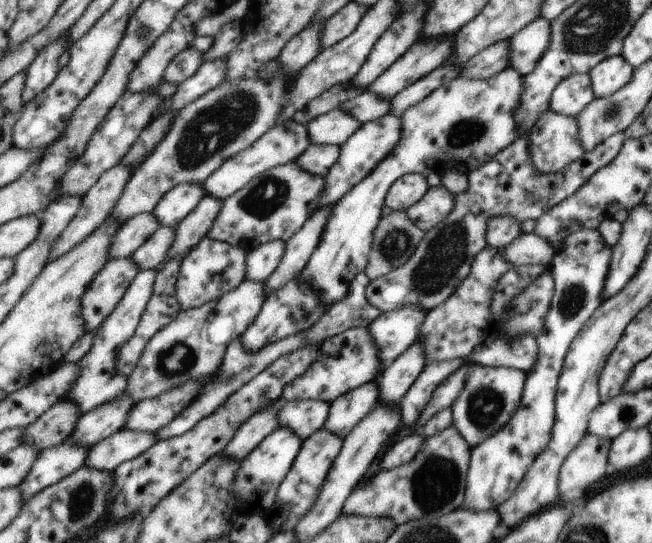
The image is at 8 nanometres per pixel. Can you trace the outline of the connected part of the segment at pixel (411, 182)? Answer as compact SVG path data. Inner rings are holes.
M409 173L400 176L389 186L385 195L384 205L392 211L406 211L418 203L426 195L427 182L419 173Z

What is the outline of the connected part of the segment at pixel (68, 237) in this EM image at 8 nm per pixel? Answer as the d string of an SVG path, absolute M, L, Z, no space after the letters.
M121 162L115 166L115 168L111 168L111 170L107 170L107 172L103 174L102 178L98 180L98 183L83 197L83 204L81 204L77 216L75 216L71 224L65 228L65 232L61 234L61 238L55 242L55 246L53 246L53 250L51 250L49 263L71 252L73 248L81 244L90 234L93 234L107 218L109 218L113 210L115 210L115 206L117 206L117 202L119 202L133 173L134 170L125 168L125 164Z

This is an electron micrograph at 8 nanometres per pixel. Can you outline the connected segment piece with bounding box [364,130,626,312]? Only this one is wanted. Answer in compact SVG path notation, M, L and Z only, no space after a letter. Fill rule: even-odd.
M531 130L517 135L517 144L503 148L495 160L488 160L466 174L467 190L455 194L451 212L439 225L425 231L407 262L368 282L364 297L369 305L380 312L397 310L403 306L419 306L421 310L431 311L461 286L478 252L487 246L487 220L501 215L517 218L521 222L528 218L538 219L544 211L577 191L595 171L613 162L626 140L624 131L615 133L593 150L584 152L579 160L566 164L562 170L543 174L535 172L531 164L529 132Z

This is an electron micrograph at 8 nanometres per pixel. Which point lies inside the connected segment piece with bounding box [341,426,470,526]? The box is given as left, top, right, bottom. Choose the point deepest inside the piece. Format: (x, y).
(433, 483)

